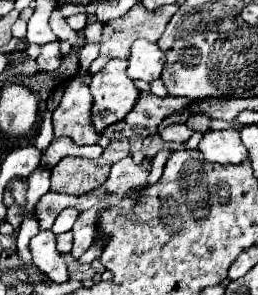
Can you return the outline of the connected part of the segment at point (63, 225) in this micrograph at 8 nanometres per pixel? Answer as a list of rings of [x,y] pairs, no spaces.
[[[72,209],[62,211],[62,213],[58,215],[58,219],[54,221],[52,231],[54,231],[54,233],[58,233],[58,231],[70,231],[72,225],[74,225],[74,221],[76,221],[76,215],[78,215],[78,211],[72,211]]]

